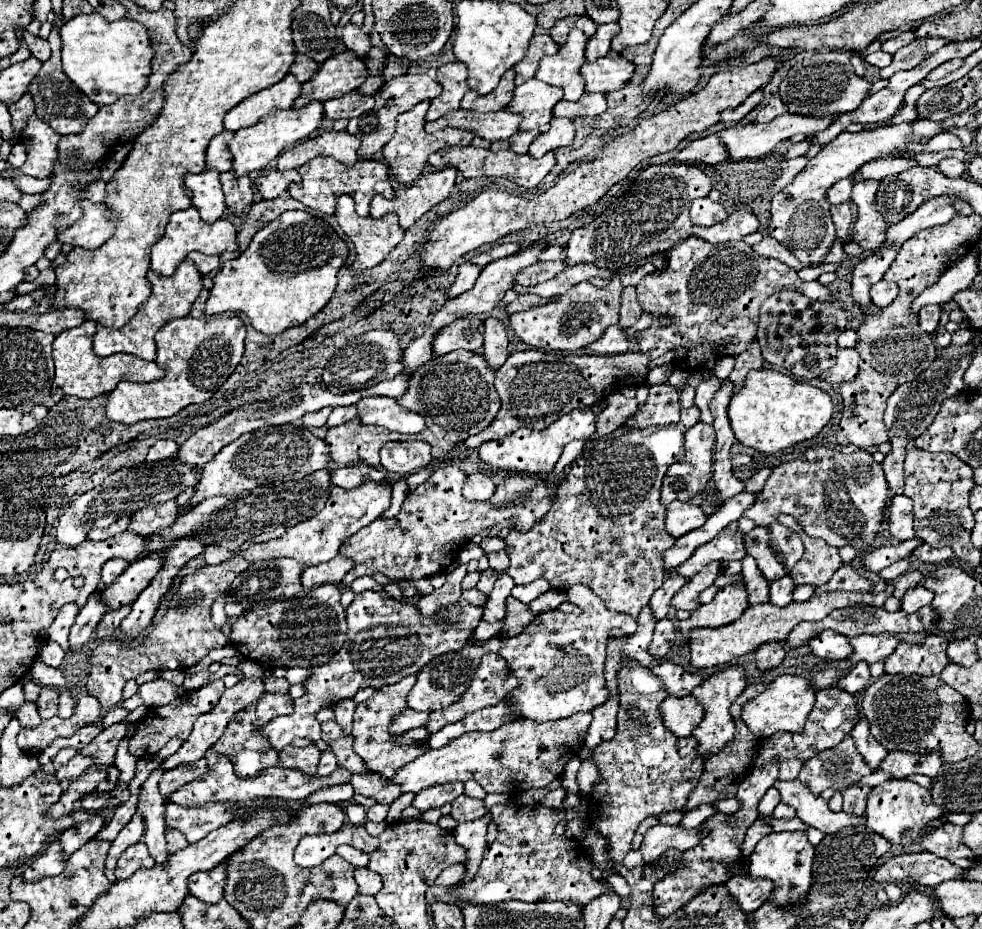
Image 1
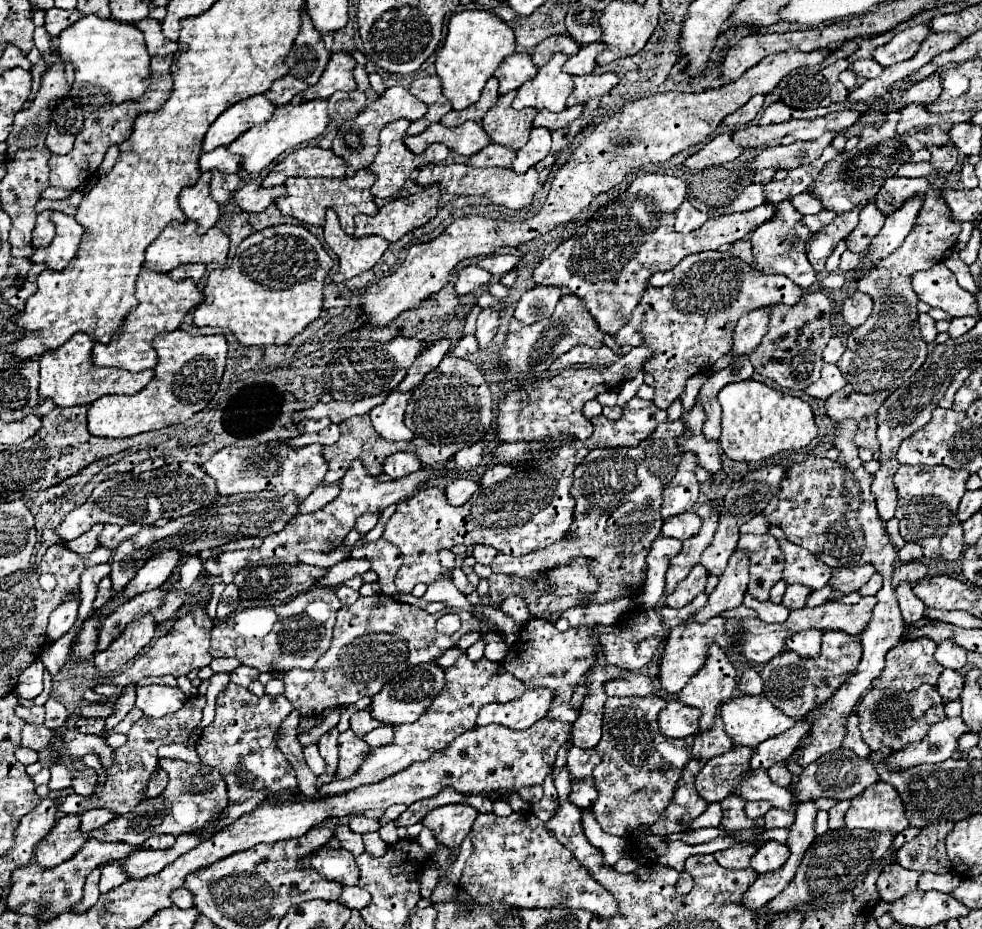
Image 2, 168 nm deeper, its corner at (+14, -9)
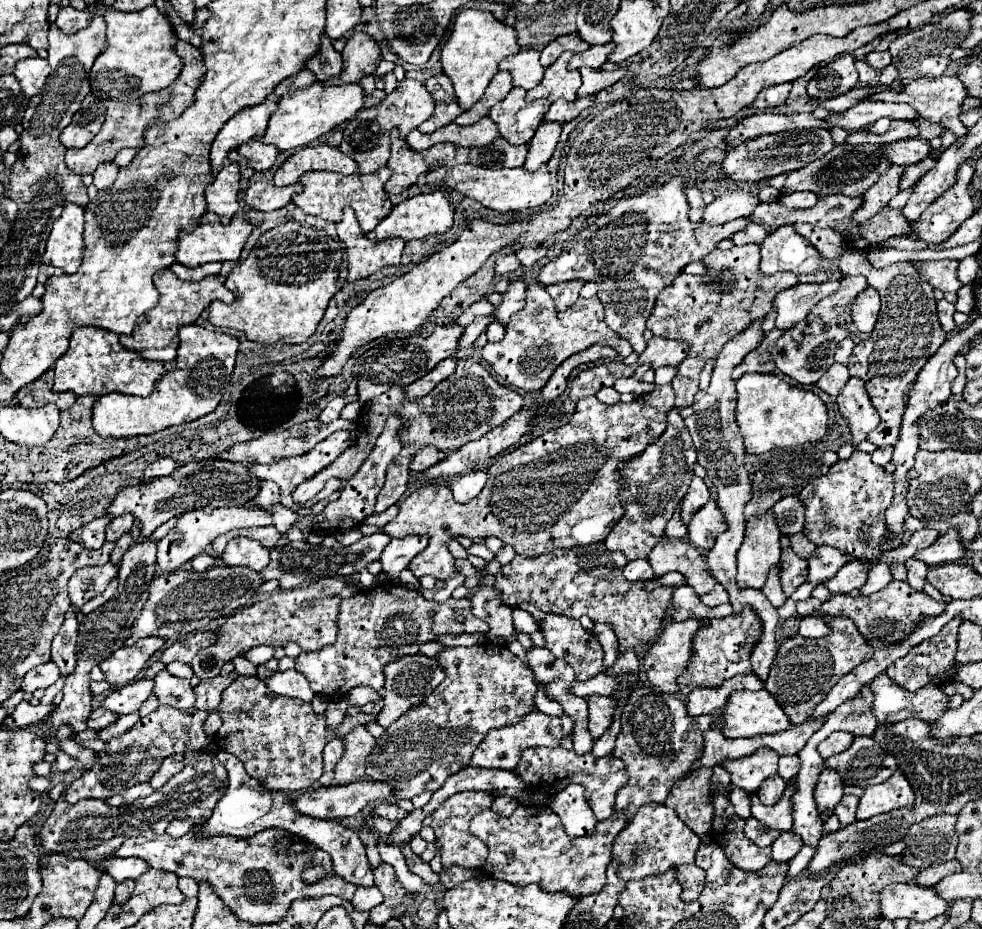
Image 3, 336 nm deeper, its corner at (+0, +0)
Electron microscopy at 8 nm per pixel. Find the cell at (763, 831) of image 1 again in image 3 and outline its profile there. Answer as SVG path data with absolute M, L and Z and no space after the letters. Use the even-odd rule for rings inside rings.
M730 789L712 791L710 799L714 805L712 817L712 839L720 843L728 861L744 871L758 871L772 861L770 847L758 847L744 835L744 819L734 813L734 807L728 799Z

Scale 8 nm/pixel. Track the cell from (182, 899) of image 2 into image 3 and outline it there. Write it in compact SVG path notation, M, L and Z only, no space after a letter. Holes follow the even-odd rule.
M182 877L182 879L178 881L178 889L180 889L186 897L196 897L196 895L198 895L198 883L196 883L194 879L190 879L190 877Z

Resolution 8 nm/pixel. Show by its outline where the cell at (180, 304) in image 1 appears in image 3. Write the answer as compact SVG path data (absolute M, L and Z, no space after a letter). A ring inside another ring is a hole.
M162 269L160 273L156 273L154 277L154 285L160 293L160 301L154 309L148 311L148 319L142 321L134 333L128 335L120 335L120 343L126 349L134 349L138 351L144 359L150 361L174 361L176 359L176 349L178 349L178 329L182 325L194 323L200 313L212 303L212 301L224 301L224 303L232 303L236 297L232 291L228 291L224 287L224 283L220 283L218 277L206 277L204 281L192 283L192 281L182 281L178 279L170 269Z

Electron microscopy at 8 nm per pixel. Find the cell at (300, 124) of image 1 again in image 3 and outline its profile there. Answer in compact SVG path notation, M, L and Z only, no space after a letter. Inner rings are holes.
M316 81L306 89L292 89L290 93L280 97L278 109L270 117L268 131L262 141L276 145L280 151L294 151L306 147L324 133L336 129L340 123L350 121L366 105L364 97L366 95L358 83L326 85Z

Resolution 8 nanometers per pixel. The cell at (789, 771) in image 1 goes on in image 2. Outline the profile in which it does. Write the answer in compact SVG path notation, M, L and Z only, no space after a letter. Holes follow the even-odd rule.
M786 762L774 764L774 766L768 770L768 776L770 776L770 780L772 780L774 784L778 784L778 786L784 786L784 788L788 788L788 786L792 784L792 772L788 770Z

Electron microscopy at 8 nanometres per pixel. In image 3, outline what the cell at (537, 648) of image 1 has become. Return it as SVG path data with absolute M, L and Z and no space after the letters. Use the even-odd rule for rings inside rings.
M548 615L544 625L540 625L540 631L546 637L546 647L556 657L566 659L572 665L576 677L582 677L582 681L588 681L604 671L602 645L596 641L594 633L582 629L580 621Z

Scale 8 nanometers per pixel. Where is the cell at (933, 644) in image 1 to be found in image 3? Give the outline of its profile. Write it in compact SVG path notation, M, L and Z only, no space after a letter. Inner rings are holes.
M956 617L956 621L950 621L944 625L944 629L932 637L932 639L926 639L922 641L920 645L912 647L902 659L894 661L894 665L888 667L886 675L896 683L900 685L902 689L906 691L918 691L920 687L928 685L928 683L934 683L934 685L946 685L950 681L954 681L956 677L956 671L958 671L958 665L956 665L956 633L958 633L958 625L962 623L960 617Z

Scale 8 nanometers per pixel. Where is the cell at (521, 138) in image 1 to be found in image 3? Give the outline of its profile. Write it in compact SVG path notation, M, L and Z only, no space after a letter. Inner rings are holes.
M496 137L486 147L470 149L470 163L478 167L522 167L526 145L510 145L504 137Z

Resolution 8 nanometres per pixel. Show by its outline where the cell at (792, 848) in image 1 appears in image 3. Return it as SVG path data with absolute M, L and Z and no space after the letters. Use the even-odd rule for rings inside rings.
M788 831L788 833L780 833L780 837L772 843L772 859L782 863L782 861L790 861L792 857L796 857L796 853L800 851L802 841L800 835Z

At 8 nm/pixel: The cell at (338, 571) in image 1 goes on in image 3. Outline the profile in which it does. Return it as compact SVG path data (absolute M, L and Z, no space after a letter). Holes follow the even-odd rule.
M408 535L402 539L392 539L388 549L384 549L382 557L382 571L394 581L398 573L408 567L408 563L426 549L428 537L426 535Z

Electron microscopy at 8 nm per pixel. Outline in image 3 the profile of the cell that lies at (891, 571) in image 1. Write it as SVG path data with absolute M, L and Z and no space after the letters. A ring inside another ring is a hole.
M876 563L868 573L868 581L860 587L860 593L862 595L872 595L872 593L884 589L890 581L892 581L890 567L886 563Z

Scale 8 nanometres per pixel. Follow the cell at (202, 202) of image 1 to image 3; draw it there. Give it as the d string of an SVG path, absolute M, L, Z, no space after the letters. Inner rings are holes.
M236 163L224 165L216 175L214 183L206 189L208 211L214 211L222 221L230 221L238 211L238 191L240 191L240 167Z

